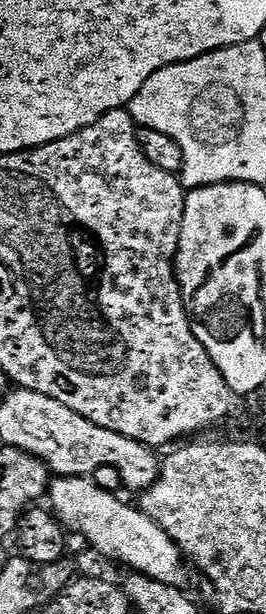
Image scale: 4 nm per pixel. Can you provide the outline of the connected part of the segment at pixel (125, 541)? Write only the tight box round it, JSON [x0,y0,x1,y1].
[46,474,193,590]

